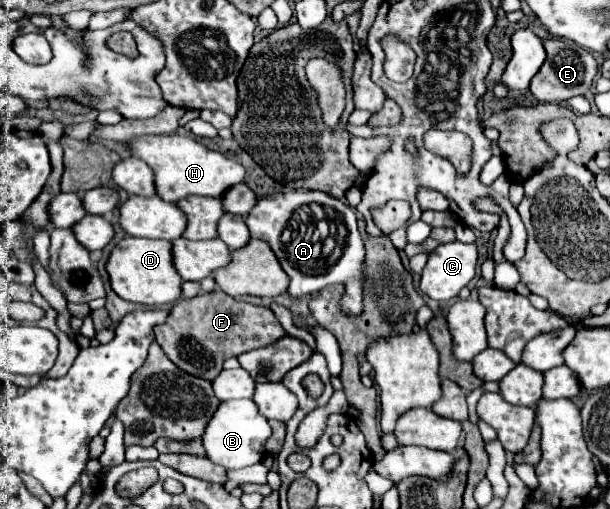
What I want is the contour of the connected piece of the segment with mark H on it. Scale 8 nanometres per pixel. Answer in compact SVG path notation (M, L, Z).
M160 134L140 136L132 140L132 154L142 158L156 176L156 192L166 202L178 202L190 194L200 196L222 196L226 190L244 180L244 166L222 156L220 152L208 150L190 136Z

